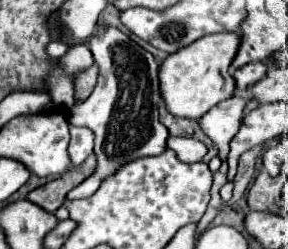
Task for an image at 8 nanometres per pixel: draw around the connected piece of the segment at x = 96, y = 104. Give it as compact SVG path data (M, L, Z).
M109 25L97 27L89 49L99 67L99 79L89 99L69 111L69 123L93 129L97 167L93 175L81 183L81 191L69 191L67 199L85 199L93 195L109 175L133 159L161 155L167 149L165 143L169 137L167 127L159 123L157 113L157 103L161 99L157 79L159 65L153 55L131 41L123 31Z

